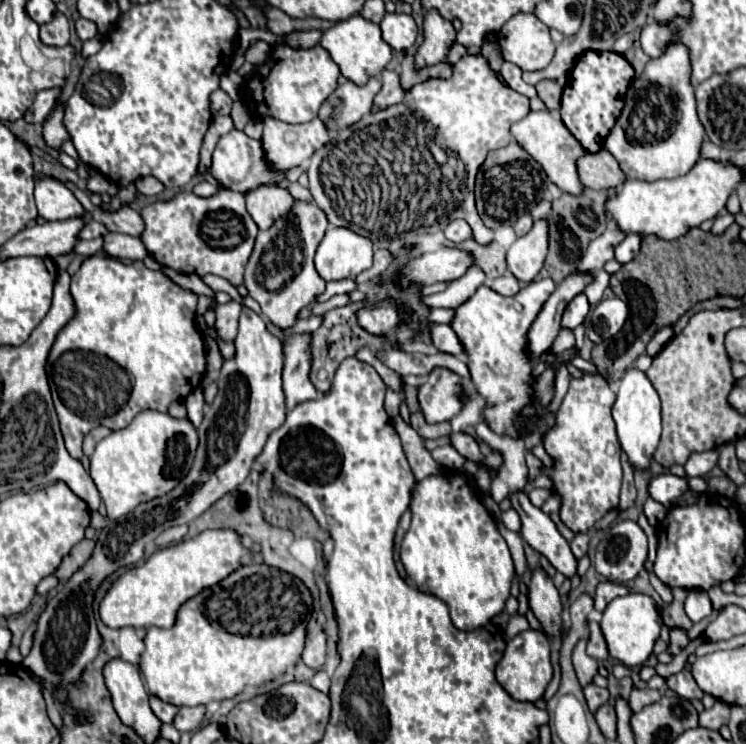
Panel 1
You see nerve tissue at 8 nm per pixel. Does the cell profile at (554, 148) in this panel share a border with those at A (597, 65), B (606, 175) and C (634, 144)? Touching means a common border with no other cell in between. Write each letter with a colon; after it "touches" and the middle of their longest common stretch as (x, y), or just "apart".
A: touches (572, 134)
B: touches (577, 171)
C: apart

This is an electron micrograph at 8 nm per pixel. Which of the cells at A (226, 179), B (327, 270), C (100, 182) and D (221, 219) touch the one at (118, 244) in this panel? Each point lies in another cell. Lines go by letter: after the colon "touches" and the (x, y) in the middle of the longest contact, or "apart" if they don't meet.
A: apart
B: apart
C: apart
D: touches (144, 246)

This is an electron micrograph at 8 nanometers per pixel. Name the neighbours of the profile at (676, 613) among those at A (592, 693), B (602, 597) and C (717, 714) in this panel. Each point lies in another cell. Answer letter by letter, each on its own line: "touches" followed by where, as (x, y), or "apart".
A: apart
B: apart
C: apart

